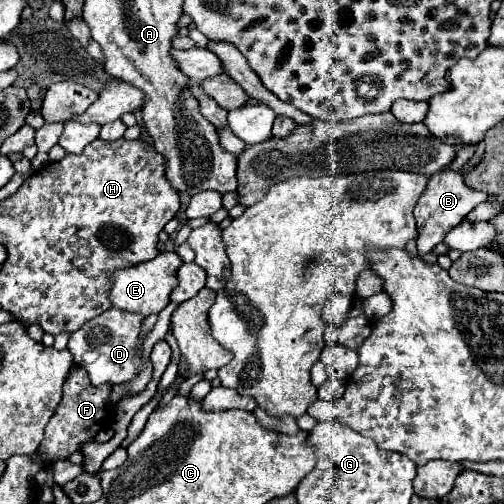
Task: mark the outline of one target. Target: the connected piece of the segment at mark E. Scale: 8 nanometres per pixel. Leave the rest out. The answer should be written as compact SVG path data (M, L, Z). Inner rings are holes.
M161 251L151 261L115 271L115 275L113 275L115 281L113 281L113 289L111 289L113 307L123 309L123 311L135 311L135 313L141 313L143 317L149 317L151 313L159 313L169 303L169 295L177 285L175 273L181 265L183 265L183 261L175 251Z

